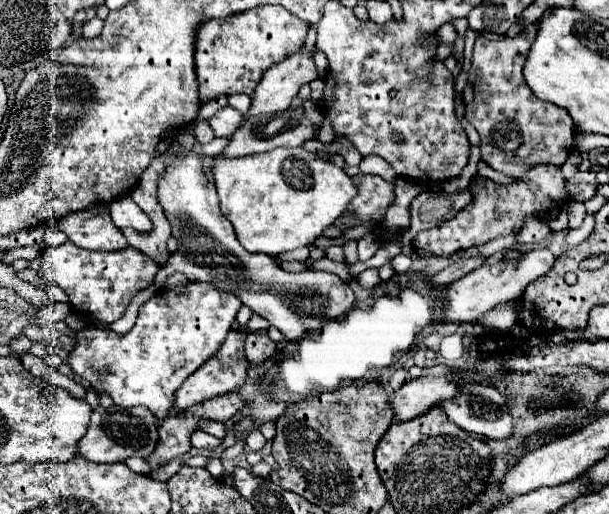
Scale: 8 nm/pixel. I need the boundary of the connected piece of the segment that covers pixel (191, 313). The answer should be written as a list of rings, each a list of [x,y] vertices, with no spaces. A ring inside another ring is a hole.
[[[195,281],[187,285],[161,289],[141,305],[137,323],[129,333],[119,335],[109,329],[89,327],[79,331],[77,347],[71,351],[69,365],[77,375],[87,379],[97,393],[109,393],[115,405],[119,407],[143,405],[155,417],[163,419],[173,405],[173,393],[181,387],[181,383],[221,349],[225,335],[229,333],[241,305],[243,303],[235,293],[221,291],[213,283]]]

